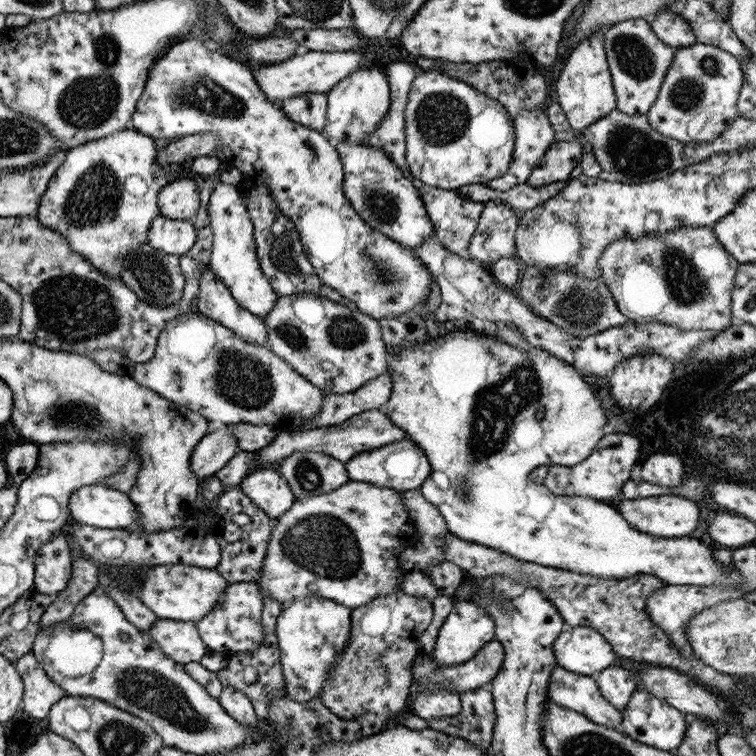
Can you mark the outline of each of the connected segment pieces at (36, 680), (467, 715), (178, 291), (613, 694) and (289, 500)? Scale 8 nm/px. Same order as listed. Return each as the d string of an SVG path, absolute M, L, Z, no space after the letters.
M31 652L21 656L13 664L22 680L23 711L34 719L45 720L51 706L64 698L63 690L49 680Z
M477 687L460 694L461 711L451 717L425 721L428 729L461 737L488 750L495 725L495 714L489 690Z
M147 243L139 244L125 257L119 278L137 294L138 300L160 307L179 302L184 288L183 275L178 267L178 257L154 250Z
M615 666L596 673L595 680L600 696L619 712L625 708L638 685L637 674Z
M274 469L252 470L239 482L239 489L273 521L296 500L287 481Z

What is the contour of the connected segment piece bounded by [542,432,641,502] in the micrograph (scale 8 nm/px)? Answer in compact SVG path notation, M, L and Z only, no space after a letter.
M604 434L591 449L589 456L575 466L549 465L542 485L555 496L587 497L591 500L611 502L609 498L619 498L623 483L635 476L635 464L641 456L641 442L637 434Z

